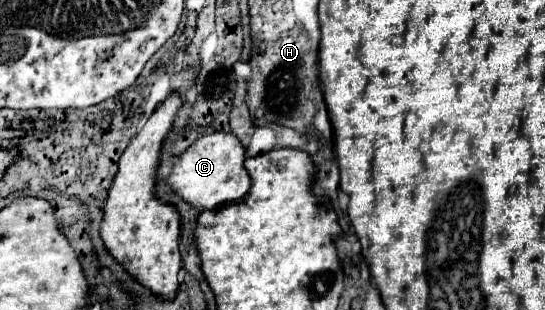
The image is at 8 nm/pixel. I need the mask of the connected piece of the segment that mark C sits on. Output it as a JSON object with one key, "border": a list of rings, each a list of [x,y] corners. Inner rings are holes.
{"border":[[[209,133],[199,137],[191,147],[187,147],[179,163],[173,167],[167,183],[193,207],[219,209],[221,205],[241,199],[249,187],[251,177],[245,171],[245,147],[231,133]]]}

